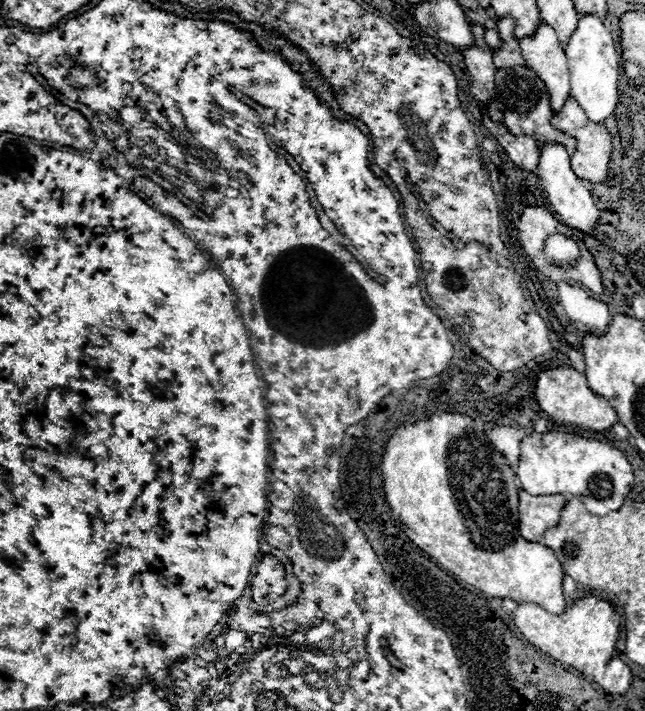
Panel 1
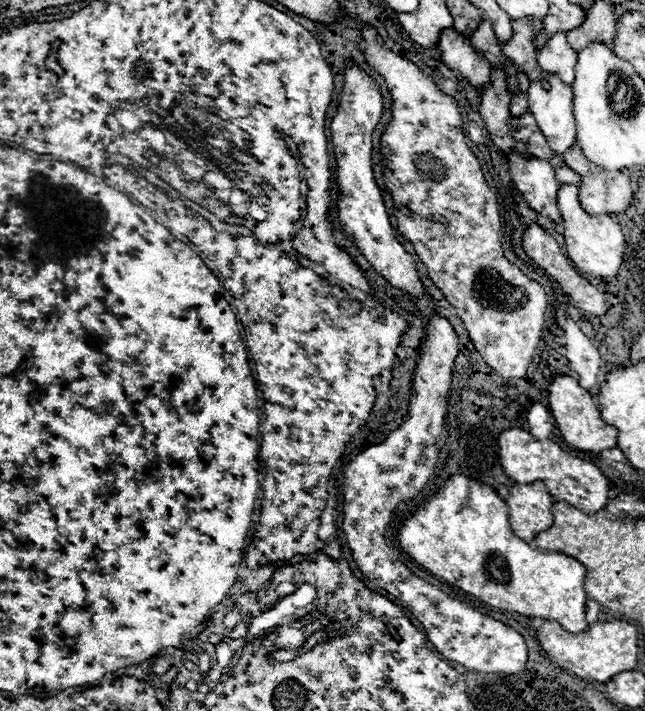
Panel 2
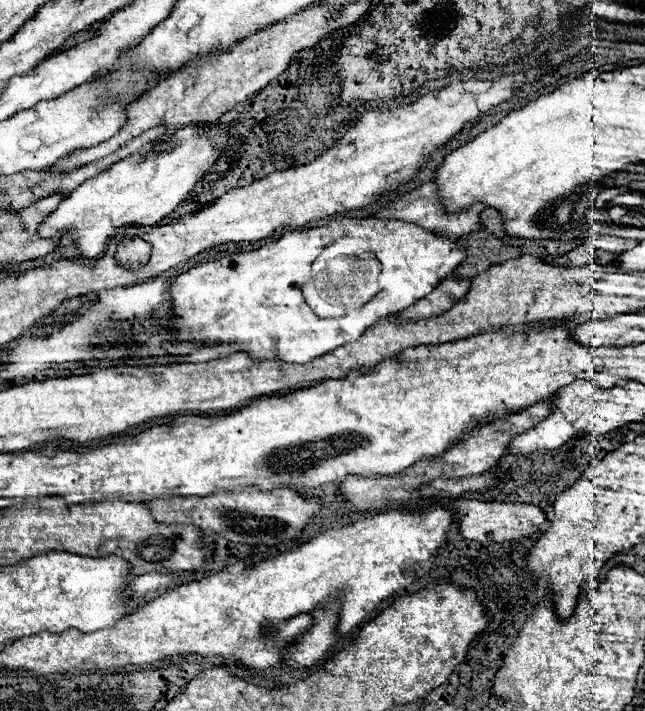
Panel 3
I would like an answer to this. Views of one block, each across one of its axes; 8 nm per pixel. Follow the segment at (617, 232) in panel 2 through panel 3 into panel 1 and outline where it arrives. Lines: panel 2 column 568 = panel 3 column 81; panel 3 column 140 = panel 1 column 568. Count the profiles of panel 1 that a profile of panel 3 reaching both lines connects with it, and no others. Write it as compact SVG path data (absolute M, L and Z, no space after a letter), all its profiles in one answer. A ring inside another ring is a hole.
M544 144L540 146L540 162L536 168L536 174L540 178L540 186L546 192L546 198L552 206L552 210L560 216L560 220L576 230L590 232L598 220L598 210L594 206L594 198L586 186L584 180L580 180L570 164L570 154L562 144Z

